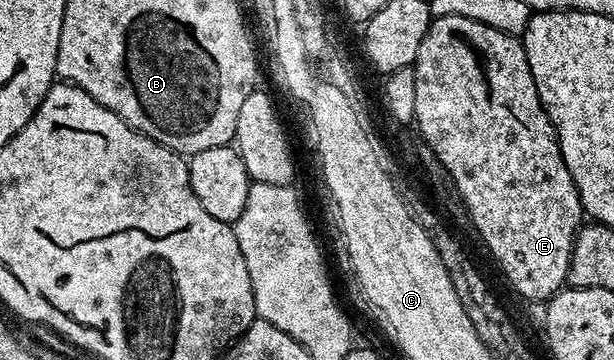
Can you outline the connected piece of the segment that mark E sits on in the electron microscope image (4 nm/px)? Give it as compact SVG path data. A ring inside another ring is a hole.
M464 16L434 18L420 44L420 52L416 56L412 69L416 76L414 122L416 127L418 126L419 132L422 133L421 141L432 148L432 152L440 158L441 164L444 164L448 172L452 174L467 212L470 214L473 229L478 229L483 244L490 249L491 256L498 261L499 268L506 273L506 278L514 285L516 293L523 294L526 300L534 299L546 302L553 298L559 290L567 285L574 235L583 225L584 211L576 184L568 172L568 164L564 164L564 156L560 152L560 144L558 143L558 134L554 131L554 126L546 115L546 109L543 108L540 96L536 92L536 80L528 68L528 56L524 52L521 41L515 35L505 34L496 28L480 24L476 20L468 20Z

